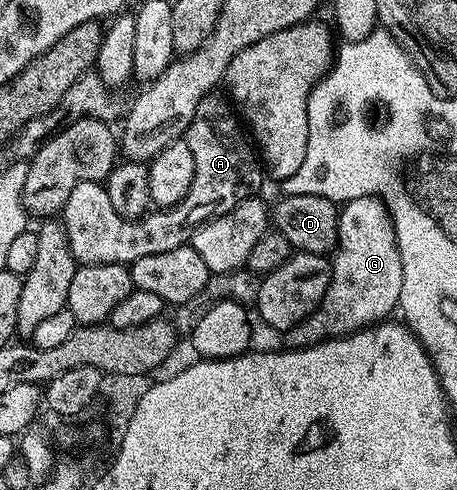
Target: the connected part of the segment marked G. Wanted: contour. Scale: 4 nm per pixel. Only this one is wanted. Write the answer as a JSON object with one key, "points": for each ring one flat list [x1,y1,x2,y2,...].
{"points":[[357,198,339,209,336,250,330,264,328,292,304,321,285,331,287,347,315,346,330,338,355,334,365,326,389,319,393,315,390,313,398,310,402,287,398,238,381,198]]}

